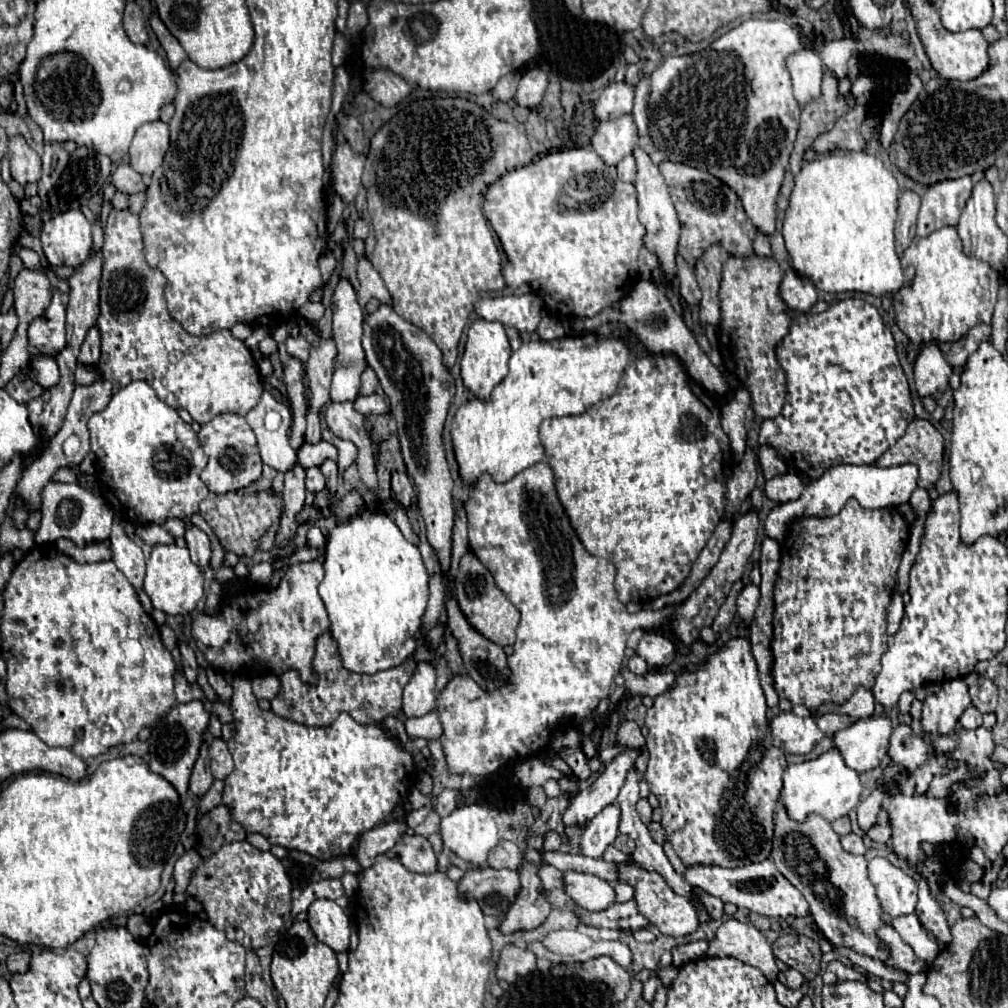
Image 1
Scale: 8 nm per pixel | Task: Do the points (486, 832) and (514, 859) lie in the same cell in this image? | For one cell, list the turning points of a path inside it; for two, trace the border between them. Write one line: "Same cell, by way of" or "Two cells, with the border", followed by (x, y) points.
Two cells, with the border (487, 865), (488, 854), (499, 844), (499, 841), (501, 841)

